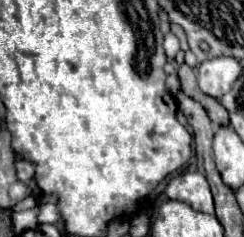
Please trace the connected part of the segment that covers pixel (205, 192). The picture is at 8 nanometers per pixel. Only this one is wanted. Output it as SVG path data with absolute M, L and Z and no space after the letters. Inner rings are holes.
M186 171L182 175L176 175L166 185L164 195L168 199L176 199L176 201L188 203L196 211L214 213L212 193L210 193L206 177L200 171Z

